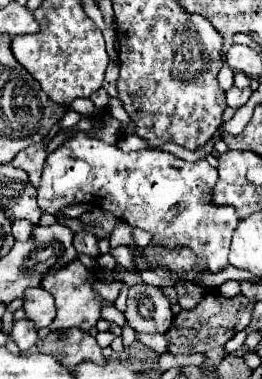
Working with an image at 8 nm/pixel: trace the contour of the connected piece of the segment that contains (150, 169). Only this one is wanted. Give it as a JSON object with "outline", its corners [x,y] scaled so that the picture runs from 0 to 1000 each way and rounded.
{"outline":[[[294,348],[248,369],[218,396],[202,396],[164,438],[156,480],[141,491],[141,538],[156,559],[225,565],[240,549],[279,538],[370,538],[393,554],[424,554],[454,580],[477,580],[500,596],[523,596],[584,623],[576,639],[645,654],[729,654],[744,675],[790,691],[790,712],[828,723],[874,702],[866,670],[882,644],[882,617],[905,602],[905,565],[882,544],[828,544],[805,528],[805,496],[828,480],[828,449],[790,427],[706,427],[622,396],[531,396],[477,406],[447,385],[401,380],[378,364],[347,364],[332,348]]]}

